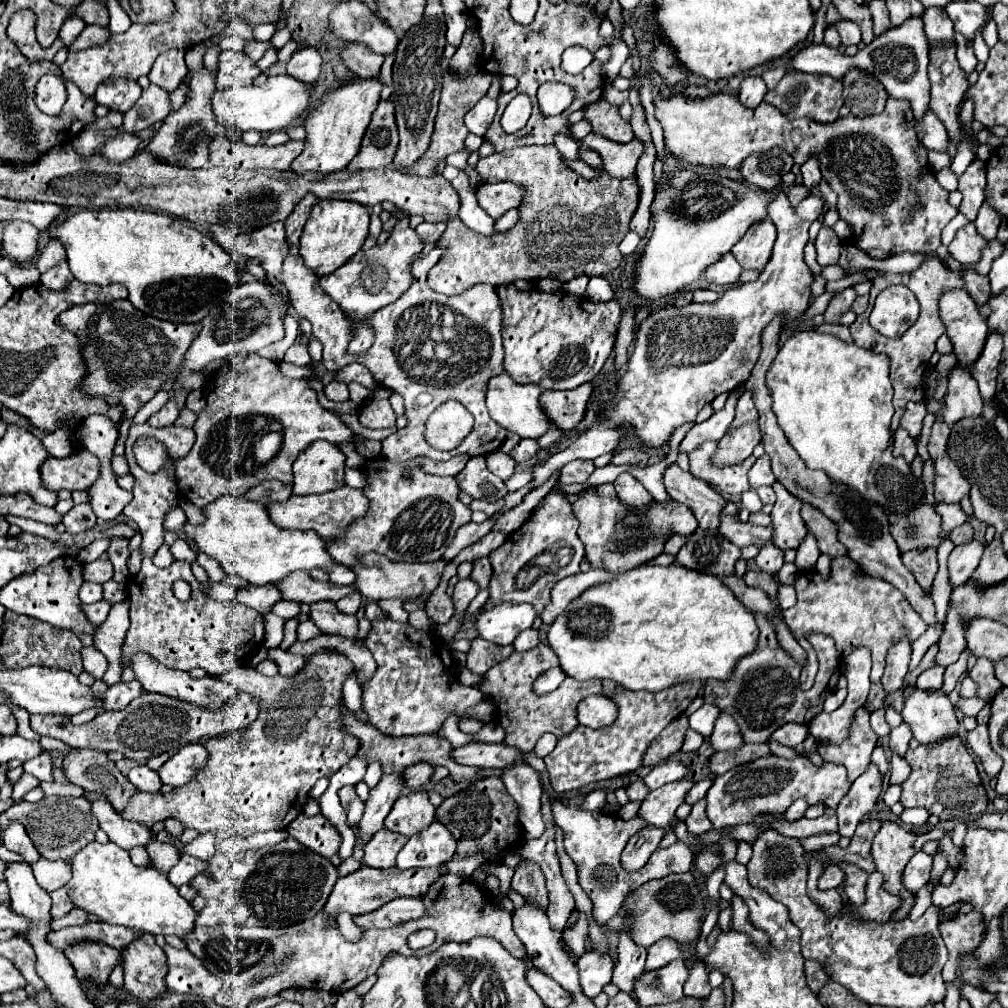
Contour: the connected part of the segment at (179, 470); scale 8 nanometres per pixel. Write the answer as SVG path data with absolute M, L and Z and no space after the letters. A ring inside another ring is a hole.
M257 352L249 354L241 364L231 366L229 374L217 374L205 392L207 406L199 412L199 418L195 422L195 444L191 452L175 462L175 474L179 482L181 494L197 504L197 506L207 506L215 502L221 496L237 494L241 496L247 492L251 486L257 486L263 480L281 480L283 484L291 484L291 466L297 460L297 456L311 446L315 440L327 440L331 444L341 444L341 442L355 442L355 432L339 420L333 412L325 410L317 402L317 394L305 380L287 380L281 376L277 362L261 358ZM267 432L279 432L283 438L283 444L279 452L265 464L259 464L253 456L253 446L257 440L261 440Z

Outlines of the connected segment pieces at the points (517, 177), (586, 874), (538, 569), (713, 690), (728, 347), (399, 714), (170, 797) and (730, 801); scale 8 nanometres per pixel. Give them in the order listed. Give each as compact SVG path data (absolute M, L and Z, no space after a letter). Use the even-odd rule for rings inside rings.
M553 144L519 146L509 152L487 156L479 160L479 174L481 180L490 183L511 181L529 188L519 208L519 222L505 234L489 238L467 228L459 217L449 220L437 244L445 250L443 258L429 272L429 286L435 292L453 296L475 284L503 286L513 284L517 278L555 278L559 282L569 282L581 274L605 276L621 264L623 256L617 246L629 232L629 220L639 202L635 178L617 180L609 174L601 174L597 180L585 180L563 162L561 152ZM551 174L557 178L555 184L563 188L545 188L551 184Z
M551 800L551 812L553 812L553 820L563 828L565 852L571 856L571 860L577 866L579 886L593 902L593 918L599 926L607 926L609 920L619 914L631 888L639 888L641 884L645 884L653 878L663 878L673 872L687 872L691 868L693 854L683 842L677 842L669 848L659 848L653 854L653 858L649 860L649 864L643 866L643 870L639 870L639 872L627 872L625 868L621 868L619 858L621 858L621 852L623 852L627 840L639 828L647 826L647 824L643 824L643 820L639 820L639 816L625 822L617 814L607 814L603 810L593 810L593 812L579 810L575 806L565 806L559 800Z
M553 486L553 490L543 498L529 520L511 532L511 536L489 554L493 576L489 582L489 598L483 610L495 608L503 602L521 604L529 602L541 614L551 602L551 588L565 576L579 572L579 562L585 556L585 546L577 536L577 520L571 512L571 502L567 494Z
M755 616L755 618L761 630L755 654L743 656L743 660L735 664L735 672L731 674L731 680L727 684L717 680L707 680L703 698L705 702L719 706L721 712L727 712L735 718L745 742L767 742L769 734L781 724L785 722L809 724L817 714L823 712L823 700L837 686L839 658L835 652L835 644L829 636L823 634L809 636L807 640L811 640L819 658L819 672L813 688L803 690L799 684L801 668L795 664L795 660L791 660L791 656L787 656L787 652L783 652L783 648L779 648L779 642L775 640L775 632L771 632L771 624L767 624L763 616Z
M781 190L771 196L767 212L777 226L777 240L773 256L761 276L755 282L725 290L713 304L689 304L685 308L665 308L649 314L637 330L635 354L629 358L627 372L619 380L619 394L605 408L609 422L597 422L569 448L539 462L533 468L533 488L543 486L551 478L551 472L571 460L595 460L601 454L613 452L623 438L623 426L633 426L635 436L645 446L661 448L667 444L675 426L695 420L699 410L715 396L747 382L761 354L761 336L767 324L777 316L783 316L787 324L809 306L815 278L803 262L803 248L809 240L809 226L823 212L823 200L811 194L791 208L789 198Z
M389 618L373 622L365 646L377 662L377 672L365 684L363 708L369 714L369 724L375 724L387 736L437 734L449 716L465 720L467 710L485 698L477 688L459 682L451 670L455 662L447 644L433 634L417 632L411 624L399 624Z
M319 650L313 656L305 656L305 666L295 676L273 676L267 678L259 674L253 668L235 668L223 676L225 680L233 680L233 686L237 692L247 692L251 698L259 702L259 714L257 720L237 732L225 732L209 738L205 742L205 748L209 752L209 758L203 768L195 772L191 782L187 782L181 788L171 790L169 794L145 794L137 792L131 798L131 804L123 812L123 816L131 822L139 822L147 828L153 828L153 824L177 818L187 828L195 828L199 832L213 832L219 840L231 838L231 836L253 836L257 832L269 832L269 830L285 830L303 810L309 790L313 788L315 780L321 776L333 776L343 764L349 762L351 756L359 750L359 740L343 730L343 682L349 678L349 674L355 670L353 662L335 650Z
M771 754L767 758L743 764L717 776L705 796L707 816L713 828L723 828L735 824L749 824L757 814L783 812L797 798L807 798L809 804L823 802L829 808L837 808L849 788L851 782L847 778L847 770L841 764L813 766L813 762L805 756L799 756L795 760L783 760Z

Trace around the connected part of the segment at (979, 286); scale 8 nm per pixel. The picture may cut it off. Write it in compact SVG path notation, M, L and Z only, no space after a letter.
M965 268L961 276L963 276L965 290L969 292L969 296L975 300L977 306L983 306L989 300L989 294L991 294L991 290L989 290L989 278L977 274L971 268Z

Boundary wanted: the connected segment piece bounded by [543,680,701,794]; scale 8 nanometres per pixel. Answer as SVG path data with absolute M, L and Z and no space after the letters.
M603 680L603 686L605 692L609 692L609 700L619 710L617 720L611 726L599 729L577 726L575 730L559 738L555 750L543 758L547 764L551 786L557 794L581 790L593 782L611 780L643 768L643 752L647 752L649 744L657 738L657 734L677 716L685 714L687 706L697 698L701 682L677 684L675 688L663 692L631 692L615 684L613 680Z

